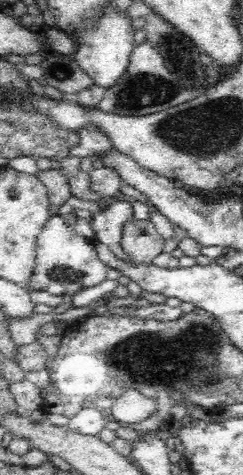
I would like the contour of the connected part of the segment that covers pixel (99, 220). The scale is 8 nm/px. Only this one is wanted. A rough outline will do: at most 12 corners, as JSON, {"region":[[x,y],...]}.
{"region":[[117,199],[88,215],[95,240],[133,263],[119,244],[134,218],[131,201]]}

